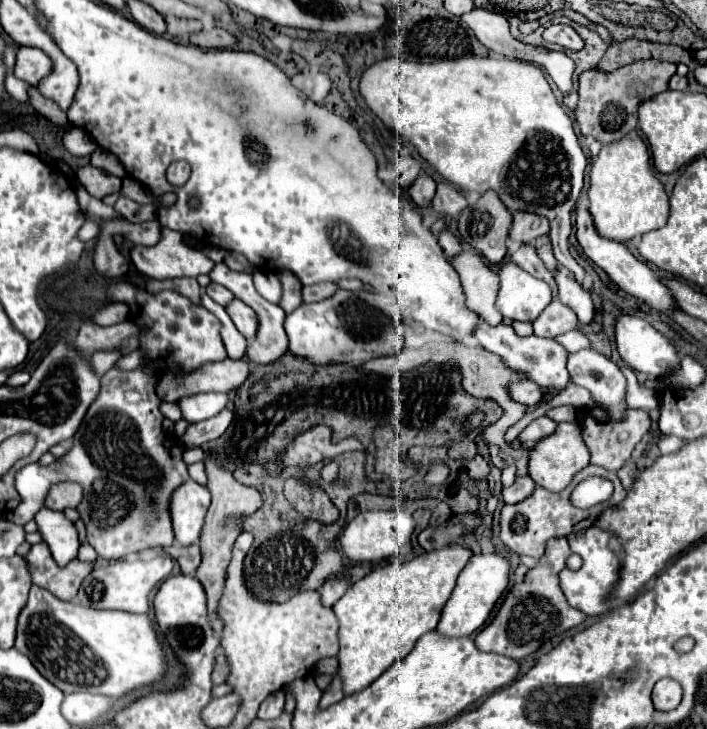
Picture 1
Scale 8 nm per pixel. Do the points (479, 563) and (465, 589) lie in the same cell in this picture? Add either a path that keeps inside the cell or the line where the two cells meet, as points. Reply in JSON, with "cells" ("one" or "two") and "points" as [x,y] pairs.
{"cells":"one","points":[[471,576]]}

